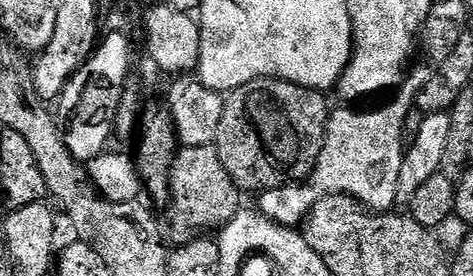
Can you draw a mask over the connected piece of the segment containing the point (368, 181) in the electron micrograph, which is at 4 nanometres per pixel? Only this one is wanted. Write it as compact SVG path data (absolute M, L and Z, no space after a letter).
M404 82L402 86L394 92L395 100L388 107L383 107L380 111L363 111L360 115L354 115L350 111L350 106L343 105L340 111L332 110L327 117L327 136L323 142L323 148L319 154L319 159L315 163L315 169L309 178L302 185L288 185L278 187L272 191L262 192L258 196L259 204L257 210L266 218L275 223L281 223L284 227L294 228L302 224L307 214L311 212L318 199L324 199L328 195L351 195L365 204L368 209L376 213L387 213L399 199L399 178L401 177L401 165L403 164L403 138L401 129L405 125L405 113L416 106L419 97L420 84Z

